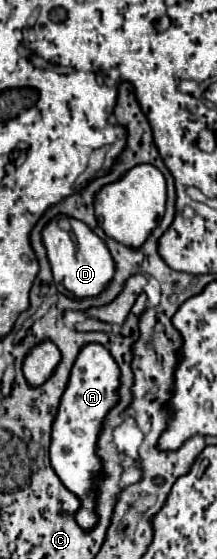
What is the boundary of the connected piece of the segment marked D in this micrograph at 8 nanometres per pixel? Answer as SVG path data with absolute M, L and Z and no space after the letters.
M69 219L69 223L71 223L71 229L77 235L78 245L74 248L69 233L63 231L55 221L51 221L43 229L43 243L47 247L47 255L49 255L49 263L51 263L51 269L53 269L55 285L57 285L59 293L73 295L75 299L97 297L101 291L105 291L105 287L113 279L115 261L113 261L107 245L103 243L103 239L99 239L85 223L81 223L77 219Z

